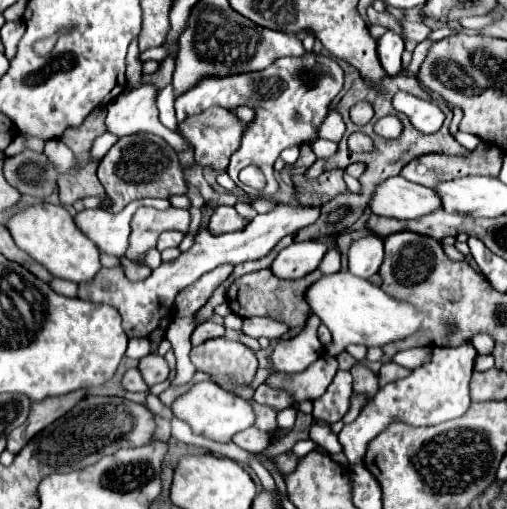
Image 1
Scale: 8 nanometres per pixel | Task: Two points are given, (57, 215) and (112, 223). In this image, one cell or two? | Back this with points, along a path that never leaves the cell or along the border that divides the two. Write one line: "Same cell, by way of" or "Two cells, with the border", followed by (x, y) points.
Two cells, with the border (73, 214), (75, 227), (78, 228), (78, 230), (80, 230), (82, 234), (85, 234), (96, 245), (96, 248), (98, 248), (98, 250), (101, 253)

